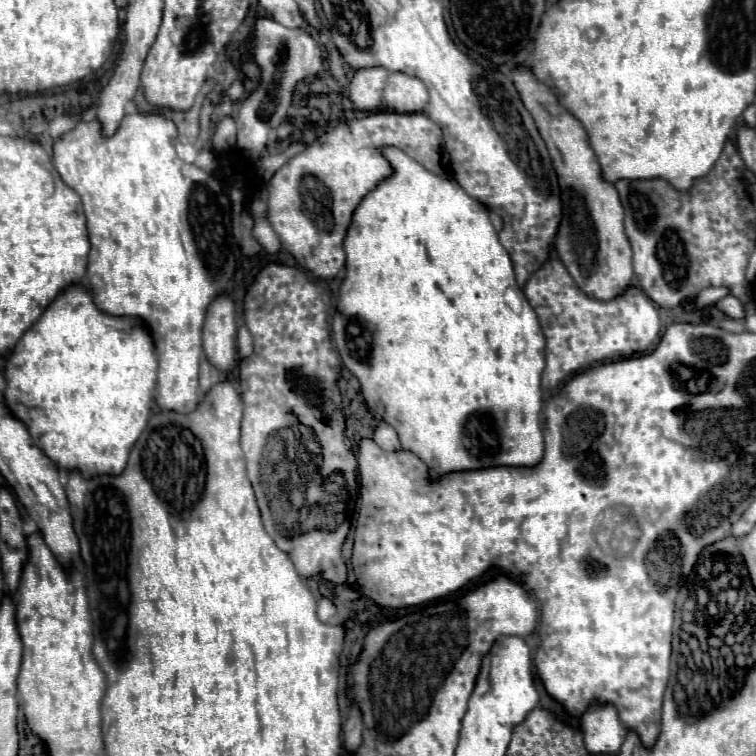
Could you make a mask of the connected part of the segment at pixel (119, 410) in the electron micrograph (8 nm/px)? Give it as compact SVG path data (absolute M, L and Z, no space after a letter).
M71 285L45 309L41 319L19 339L19 343L15 345L13 353L7 359L5 381L7 381L7 387L3 391L3 399L5 399L5 405L11 409L11 413L19 421L45 421L45 429L43 429L43 433L35 435L35 443L53 461L55 467L65 469L65 471L77 469L83 477L121 475L125 471L129 453L131 453L135 441L139 439L139 435L143 433L143 429L149 421L149 415L151 415L151 401L153 401L153 391L155 391L155 381L157 381L157 353L155 353L153 341L149 337L149 331L145 329L145 325L139 319L105 315L95 307L95 303L91 301L91 295L81 285Z

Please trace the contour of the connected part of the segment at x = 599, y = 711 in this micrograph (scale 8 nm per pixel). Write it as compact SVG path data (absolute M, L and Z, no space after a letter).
M613 705L589 707L587 713L581 717L581 731L585 747L591 755L617 755L627 733Z

